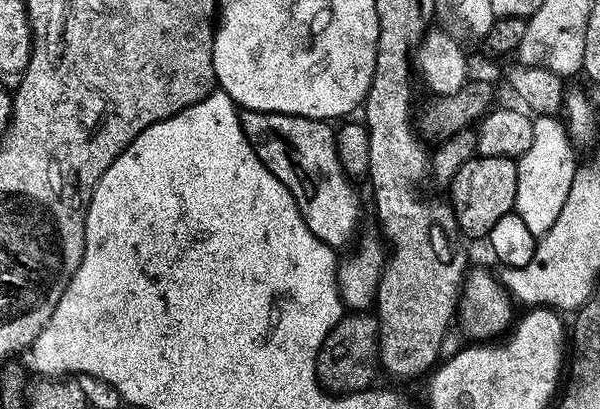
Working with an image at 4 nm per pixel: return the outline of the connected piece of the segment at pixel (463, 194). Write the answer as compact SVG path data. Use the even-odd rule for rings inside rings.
M480 157L467 159L448 182L448 200L454 209L454 218L463 238L489 238L492 227L504 219L504 215L514 212L516 203L516 183L518 182L518 163L513 157Z

